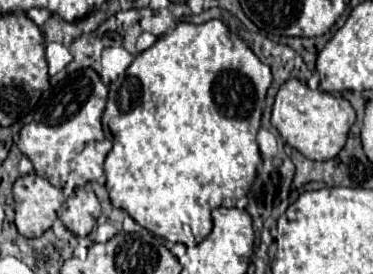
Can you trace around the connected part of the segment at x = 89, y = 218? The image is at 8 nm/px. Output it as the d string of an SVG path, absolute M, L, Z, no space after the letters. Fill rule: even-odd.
M77 189L67 199L65 209L61 211L59 219L71 233L85 237L93 231L99 215L101 215L101 203L95 197L95 193L87 189Z

